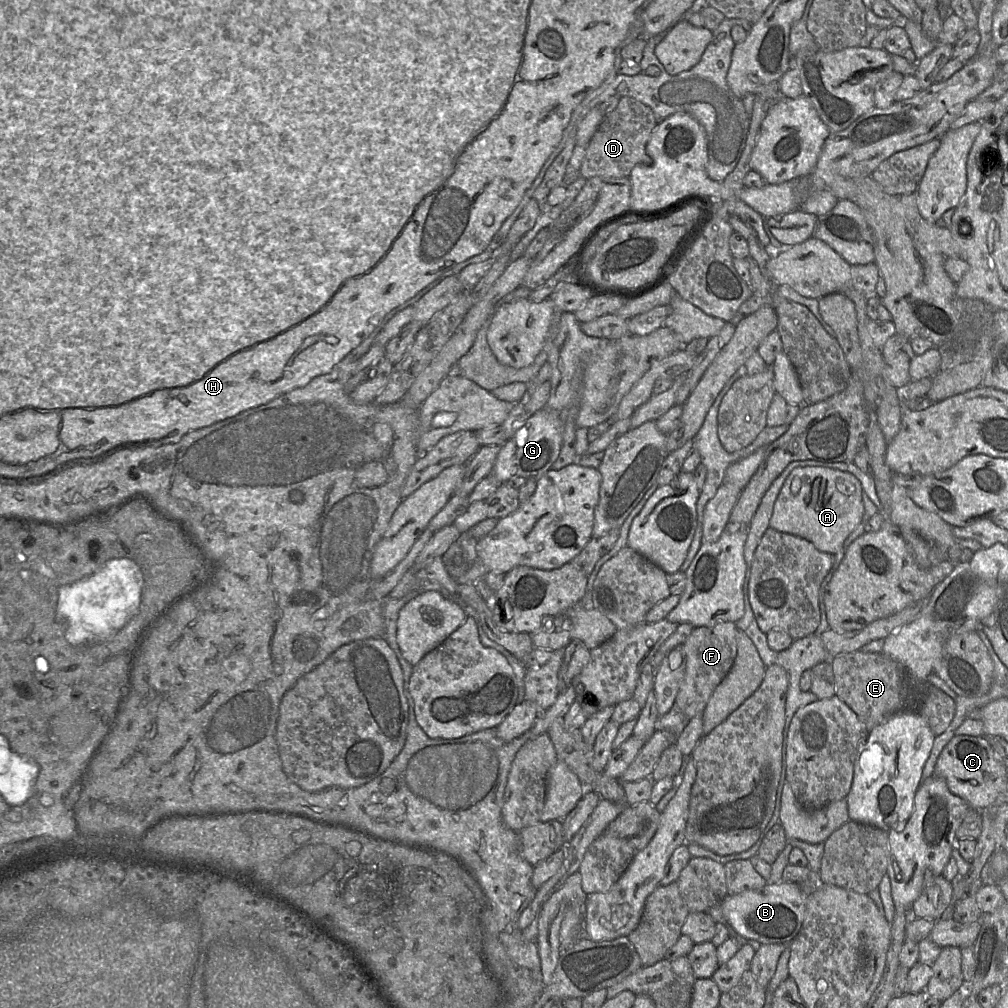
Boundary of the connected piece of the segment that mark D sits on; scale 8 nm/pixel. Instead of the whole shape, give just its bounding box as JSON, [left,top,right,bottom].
[580,97,656,180]

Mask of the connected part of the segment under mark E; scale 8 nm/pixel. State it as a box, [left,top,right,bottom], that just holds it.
[831,650,956,736]

